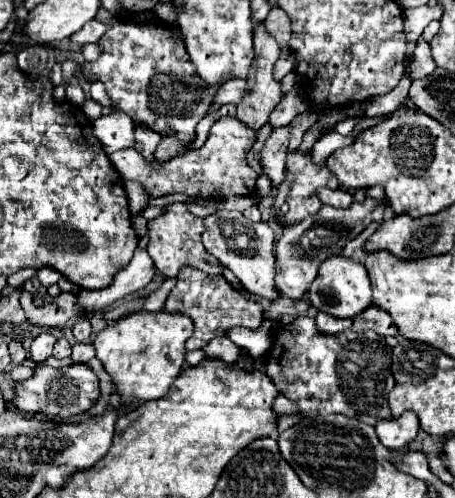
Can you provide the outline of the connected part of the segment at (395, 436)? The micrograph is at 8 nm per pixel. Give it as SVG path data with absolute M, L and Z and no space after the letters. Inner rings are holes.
M408 410L397 419L379 419L375 431L385 447L405 449L417 436L419 419L413 411Z

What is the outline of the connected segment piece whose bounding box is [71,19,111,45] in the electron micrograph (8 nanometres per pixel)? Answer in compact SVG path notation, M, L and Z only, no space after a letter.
M95 19L95 21L89 21L87 25L83 25L83 27L71 37L71 41L73 41L73 43L79 43L79 45L99 41L109 27L111 27L109 23L103 23L103 21L97 21L97 19Z

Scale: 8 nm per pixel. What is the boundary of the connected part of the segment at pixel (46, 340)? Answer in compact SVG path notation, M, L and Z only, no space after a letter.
M41 333L31 341L31 359L33 361L45 361L47 357L51 357L53 345L55 345L55 335L51 333Z

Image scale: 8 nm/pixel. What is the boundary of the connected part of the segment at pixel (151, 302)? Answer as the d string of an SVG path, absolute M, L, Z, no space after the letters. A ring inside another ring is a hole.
M167 277L167 279L163 281L163 285L161 285L155 293L151 293L151 295L147 297L147 303L145 303L143 309L147 309L147 311L159 311L159 309L163 309L165 299L167 299L167 295L169 295L169 291L171 291L173 287L175 287L175 277Z

